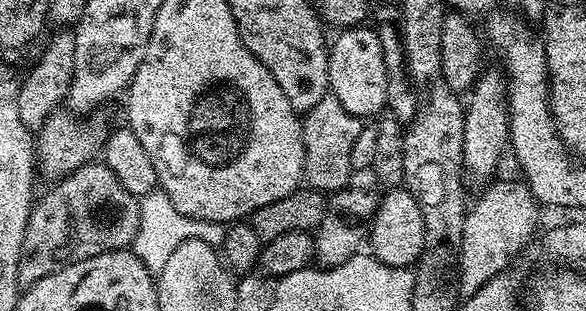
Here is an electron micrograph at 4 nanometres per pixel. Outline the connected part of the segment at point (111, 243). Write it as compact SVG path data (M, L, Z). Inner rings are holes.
M103 160L88 162L59 179L53 190L35 199L22 252L18 260L18 284L27 288L75 262L90 260L111 250L131 247L138 236L140 199L118 184Z

